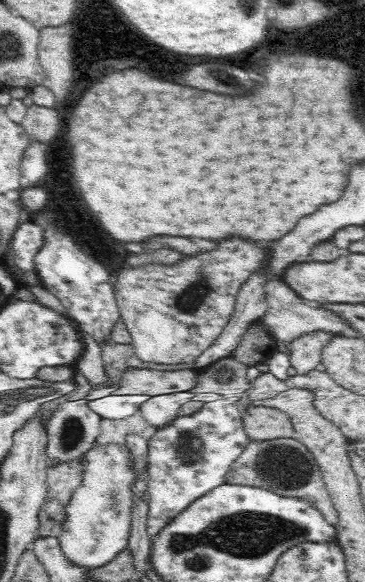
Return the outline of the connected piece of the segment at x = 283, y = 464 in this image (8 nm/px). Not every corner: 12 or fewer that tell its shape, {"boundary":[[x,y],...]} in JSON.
{"boundary":[[294,437],[251,440],[224,483],[308,499],[337,525],[321,470]]}

